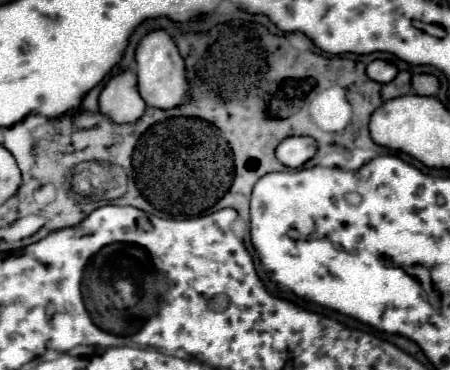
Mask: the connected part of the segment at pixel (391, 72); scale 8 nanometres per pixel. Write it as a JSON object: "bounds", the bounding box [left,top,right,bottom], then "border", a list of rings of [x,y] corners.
{"bounds":[366,60,398,84],"border":[[[374,60],[366,66],[366,74],[374,80],[374,82],[380,82],[380,84],[386,84],[386,82],[392,82],[398,74],[398,68],[386,60]]]}

